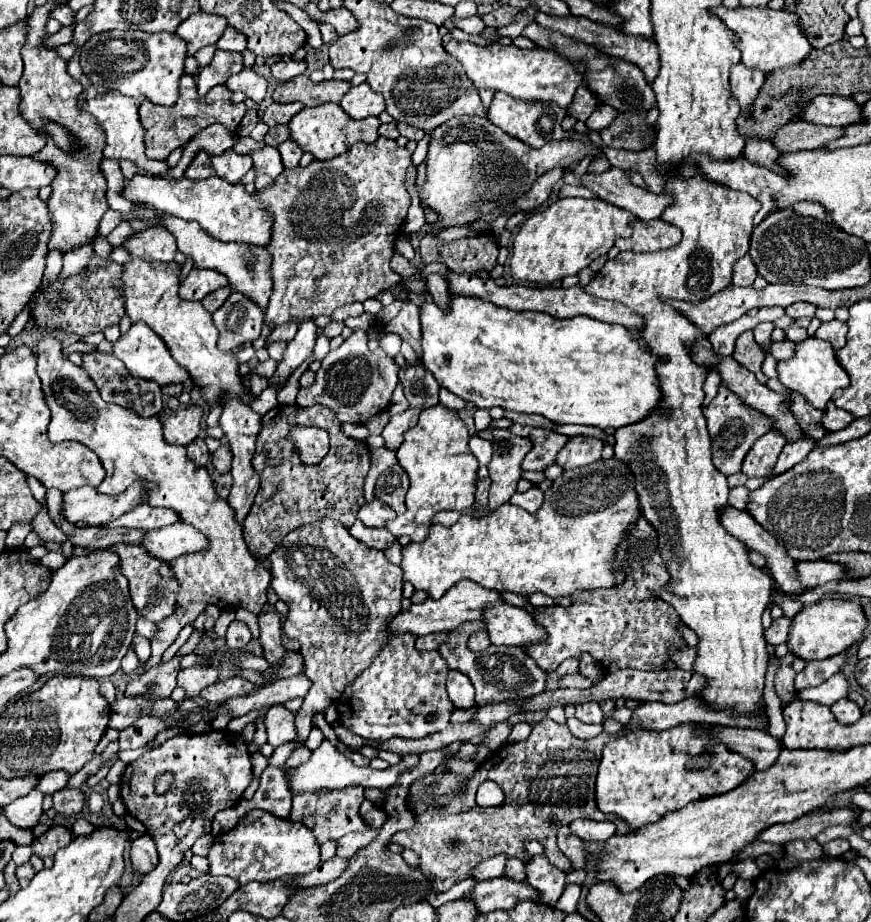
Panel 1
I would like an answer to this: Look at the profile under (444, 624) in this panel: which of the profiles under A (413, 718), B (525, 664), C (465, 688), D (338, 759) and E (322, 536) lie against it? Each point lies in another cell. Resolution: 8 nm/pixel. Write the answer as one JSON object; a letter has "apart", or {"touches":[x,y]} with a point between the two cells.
{"A":{"touches":[405,633]},"B":{"touches":[461,623]},"C":"apart","D":"apart","E":{"touches":[388,622]}}

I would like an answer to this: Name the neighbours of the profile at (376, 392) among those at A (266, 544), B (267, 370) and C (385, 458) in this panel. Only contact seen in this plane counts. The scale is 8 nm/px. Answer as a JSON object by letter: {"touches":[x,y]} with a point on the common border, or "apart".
{"A":{"touches":[335,413]},"B":"apart","C":"apart"}

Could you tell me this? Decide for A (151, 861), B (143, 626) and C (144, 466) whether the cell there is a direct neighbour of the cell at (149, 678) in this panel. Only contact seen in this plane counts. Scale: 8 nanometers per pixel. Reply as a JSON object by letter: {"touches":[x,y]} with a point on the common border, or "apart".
{"A":"apart","B":"apart","C":{"touches":[152,665]}}

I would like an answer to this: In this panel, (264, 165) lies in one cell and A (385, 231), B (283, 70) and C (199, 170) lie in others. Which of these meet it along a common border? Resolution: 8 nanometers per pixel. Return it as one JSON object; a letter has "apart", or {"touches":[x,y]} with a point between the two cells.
{"A":{"touches":[272,184]},"B":"apart","C":"apart"}

